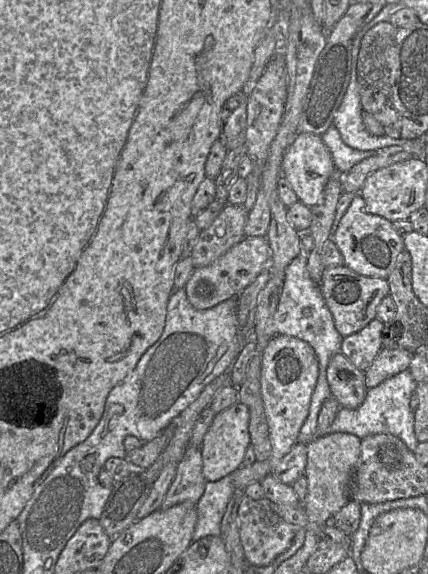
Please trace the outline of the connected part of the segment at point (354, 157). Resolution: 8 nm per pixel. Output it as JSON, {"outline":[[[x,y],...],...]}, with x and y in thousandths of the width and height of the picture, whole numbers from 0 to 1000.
{"outline":[[[778,216],[750,235],[750,242],[771,265],[783,296],[794,301],[811,300],[829,286],[874,267],[874,263],[839,263],[811,254]]]}

